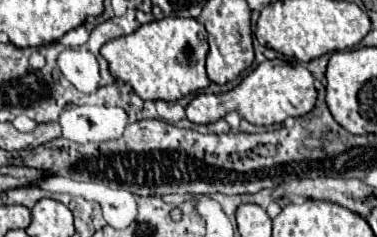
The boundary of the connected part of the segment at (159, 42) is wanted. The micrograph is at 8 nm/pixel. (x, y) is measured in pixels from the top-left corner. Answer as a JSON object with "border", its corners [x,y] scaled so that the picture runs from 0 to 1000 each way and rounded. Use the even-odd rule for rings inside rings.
{"border":[[[432,72],[427,89],[401,89],[374,105],[363,131],[294,165],[268,198],[268,232],[289,266],[289,300],[305,333],[342,350],[353,384],[374,418],[432,418],[432,426],[469,426],[501,392],[544,376],[560,342],[544,300],[544,232],[549,232],[549,131],[523,80],[485,80],[485,72]]]}

